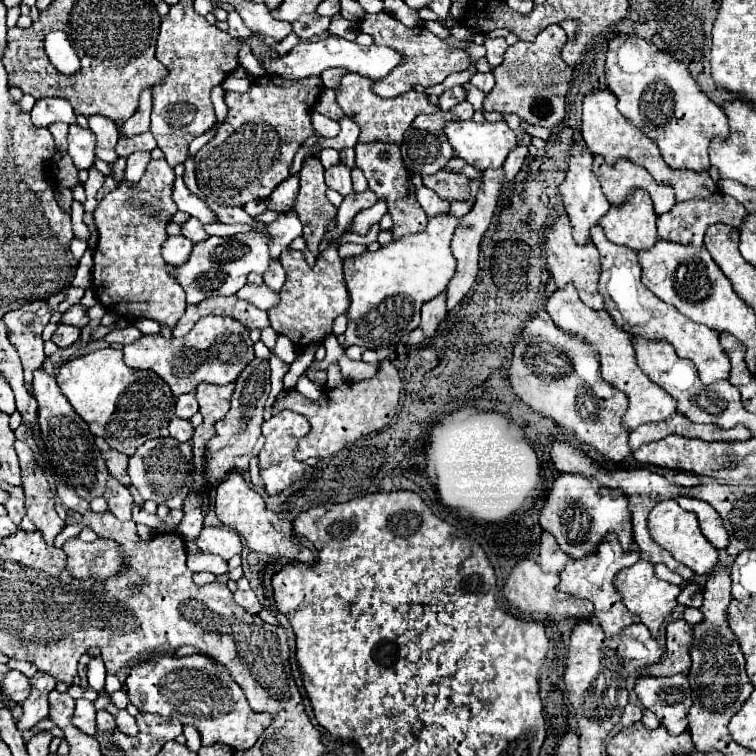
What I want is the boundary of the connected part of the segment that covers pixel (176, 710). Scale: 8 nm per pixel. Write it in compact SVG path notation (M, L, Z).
M172 654L154 656L130 668L126 690L130 702L140 712L178 718L182 724L196 726L204 746L222 742L234 750L248 750L274 720L274 716L268 712L254 712L248 706L242 688L232 680L230 672L212 658L200 654L182 658Z

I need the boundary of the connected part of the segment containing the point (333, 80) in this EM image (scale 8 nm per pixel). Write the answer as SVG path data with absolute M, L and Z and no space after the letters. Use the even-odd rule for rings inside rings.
M328 68L320 78L322 78L322 82L324 82L326 88L338 90L338 88L340 88L340 78L342 78L344 74L348 74L346 68Z

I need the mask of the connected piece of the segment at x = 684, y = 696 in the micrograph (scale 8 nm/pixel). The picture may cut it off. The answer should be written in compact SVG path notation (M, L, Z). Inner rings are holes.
M684 674L676 676L640 676L634 692L644 708L652 710L670 734L682 734L688 728L688 710L692 706L692 690Z

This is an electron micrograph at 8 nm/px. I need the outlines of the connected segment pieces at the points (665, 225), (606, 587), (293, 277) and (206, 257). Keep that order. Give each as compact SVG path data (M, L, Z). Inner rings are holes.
M720 190L716 192L716 196L710 196L708 200L688 200L688 202L676 202L674 208L666 214L658 216L658 236L670 242L678 242L678 244L692 244L692 246L702 246L704 242L704 232L710 224L722 222L722 224L732 224L734 228L742 226L742 220L746 216L746 208L736 202L732 196L722 194Z
M608 534L600 548L596 548L596 556L584 556L584 560L570 560L566 566L564 566L564 572L560 572L560 584L558 584L558 590L560 592L566 592L566 594L574 594L576 598L588 598L592 604L594 604L594 616L598 618L602 630L608 634L608 636L614 636L618 634L622 628L630 626L630 624L636 624L640 622L640 618L636 614L632 614L620 600L620 594L616 592L612 580L614 576L626 568L626 566L632 566L640 560L640 548L638 544L632 540L632 548L628 552L624 552L624 548L620 548L620 542L616 540L616 536Z
M332 242L326 250L322 250L314 266L309 266L303 254L296 250L284 250L280 264L286 270L286 282L280 290L280 304L268 310L270 326L278 334L288 336L300 348L308 346L314 340L324 340L328 334L332 334L334 318L346 314L350 306L348 288L342 276L342 258L338 256L338 244Z
M258 232L238 234L238 236L210 236L208 240L194 244L190 258L174 268L172 278L184 288L188 304L200 304L210 296L228 296L236 294L244 284L250 272L264 274L270 266L268 238Z

